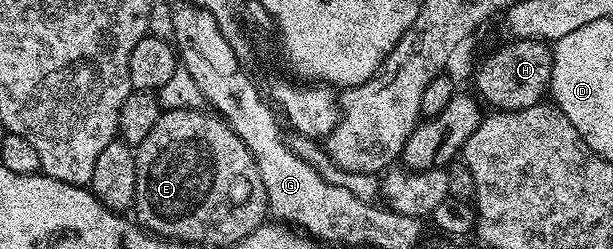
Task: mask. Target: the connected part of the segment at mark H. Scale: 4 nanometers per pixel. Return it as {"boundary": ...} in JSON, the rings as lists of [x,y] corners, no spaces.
{"boundary":[[[509,39],[509,42],[497,48],[480,63],[475,73],[474,90],[494,110],[518,111],[530,108],[544,100],[552,69],[552,48],[544,40]]]}

